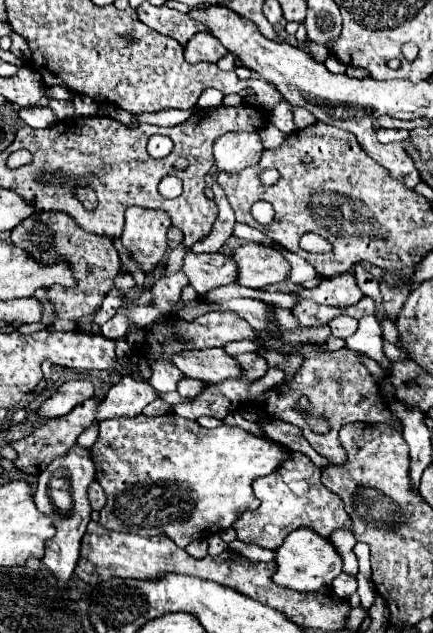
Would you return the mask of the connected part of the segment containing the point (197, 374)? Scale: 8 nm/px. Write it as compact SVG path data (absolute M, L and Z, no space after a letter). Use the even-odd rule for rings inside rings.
M223 348L185 350L173 358L173 364L187 378L205 382L223 382L229 378L239 378L243 374L239 364L229 354L225 354Z

